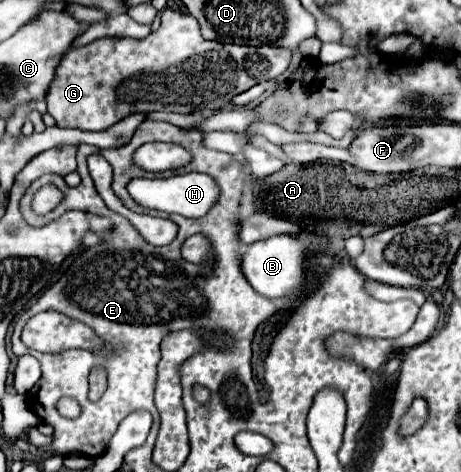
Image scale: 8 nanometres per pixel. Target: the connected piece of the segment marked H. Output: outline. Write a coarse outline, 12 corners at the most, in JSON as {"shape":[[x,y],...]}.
{"shape":[[206,173],[156,181],[127,189],[148,209],[204,217],[220,187]]}

